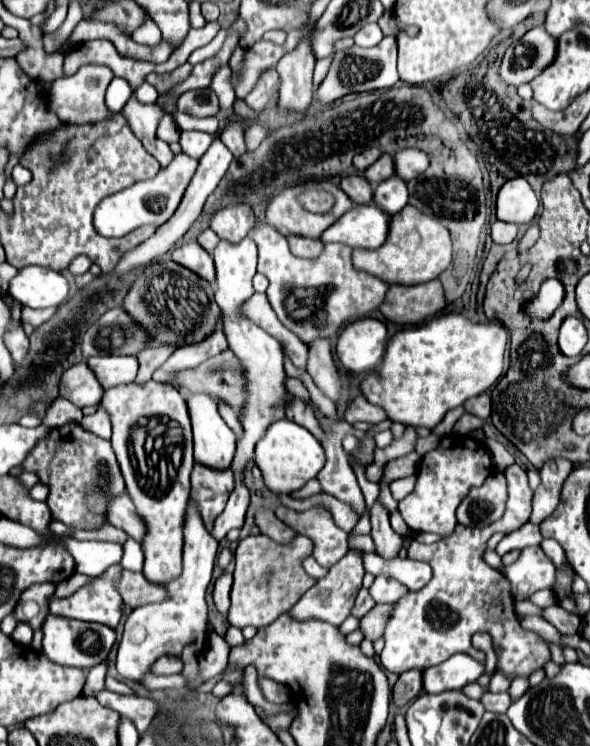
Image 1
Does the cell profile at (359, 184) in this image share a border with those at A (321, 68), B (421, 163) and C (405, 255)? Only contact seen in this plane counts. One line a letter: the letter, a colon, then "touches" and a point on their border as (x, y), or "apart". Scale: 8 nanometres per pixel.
A: apart
B: apart
C: apart

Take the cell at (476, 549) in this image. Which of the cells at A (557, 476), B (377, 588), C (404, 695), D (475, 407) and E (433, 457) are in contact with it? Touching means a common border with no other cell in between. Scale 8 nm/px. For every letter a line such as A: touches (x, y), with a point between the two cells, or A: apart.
A: touches (531, 506)
B: touches (400, 598)
C: touches (409, 670)
D: apart
E: touches (451, 532)

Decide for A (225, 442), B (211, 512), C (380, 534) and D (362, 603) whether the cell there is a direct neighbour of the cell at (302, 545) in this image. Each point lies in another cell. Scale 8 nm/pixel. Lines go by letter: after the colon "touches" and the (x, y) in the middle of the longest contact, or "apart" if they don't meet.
A: apart
B: apart
C: apart
D: apart

